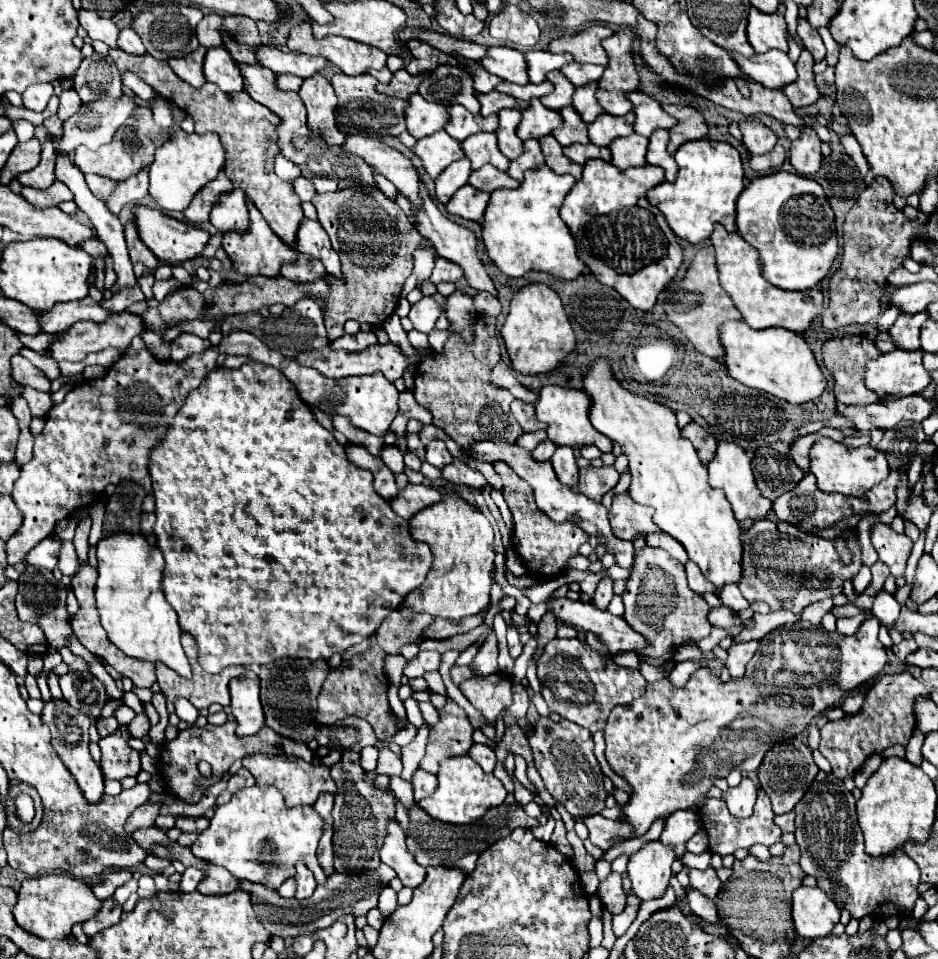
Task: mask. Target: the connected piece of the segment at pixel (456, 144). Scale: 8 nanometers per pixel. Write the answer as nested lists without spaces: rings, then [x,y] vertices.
[[[446,131],[418,139],[412,151],[422,159],[422,167],[432,179],[438,177],[438,173],[450,163],[462,159],[460,141],[454,141]]]

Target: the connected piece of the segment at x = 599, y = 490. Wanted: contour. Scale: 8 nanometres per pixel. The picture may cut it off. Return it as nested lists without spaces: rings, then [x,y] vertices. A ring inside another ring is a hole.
[[[584,467],[580,469],[580,493],[592,501],[602,501],[602,497],[618,483],[620,473],[614,467]]]

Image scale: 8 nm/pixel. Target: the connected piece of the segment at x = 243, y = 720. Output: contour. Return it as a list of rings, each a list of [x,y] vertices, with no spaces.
[[[248,671],[242,677],[236,677],[234,681],[230,681],[230,693],[232,693],[230,707],[238,723],[236,725],[238,737],[258,733],[266,725],[258,697],[258,675]]]

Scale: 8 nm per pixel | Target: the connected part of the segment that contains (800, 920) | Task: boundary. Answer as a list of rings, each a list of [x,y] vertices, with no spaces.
[[[800,887],[792,895],[792,919],[798,937],[824,937],[840,921],[840,909],[820,887]]]

